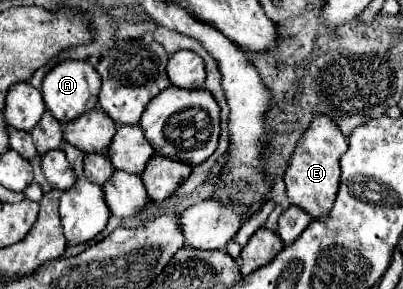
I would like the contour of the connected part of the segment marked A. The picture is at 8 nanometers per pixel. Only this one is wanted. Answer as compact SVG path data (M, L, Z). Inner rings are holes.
M66 60L56 64L44 78L42 82L42 96L44 96L44 104L48 108L48 112L52 112L52 116L56 116L56 120L60 120L60 124L72 122L76 120L80 114L90 112L98 106L98 92L100 92L100 84L102 78L96 72L94 66L90 66L88 62L80 62L80 60Z

